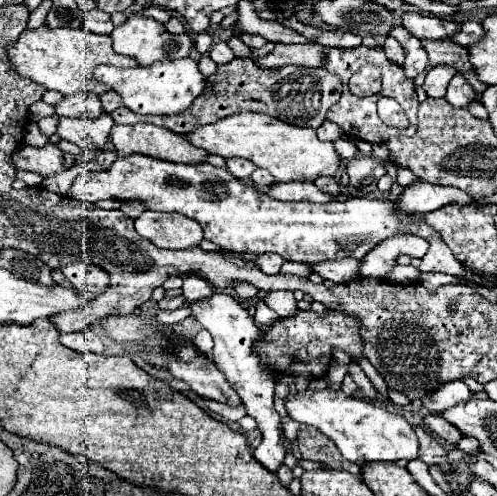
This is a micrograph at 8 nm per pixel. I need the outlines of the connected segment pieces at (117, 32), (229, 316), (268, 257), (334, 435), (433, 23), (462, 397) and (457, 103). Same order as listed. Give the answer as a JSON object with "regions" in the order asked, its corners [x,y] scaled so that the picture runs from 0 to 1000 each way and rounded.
{"regions":[[[[266,26],[258,30],[258,38],[245,50],[233,50],[225,63],[225,83],[229,83],[229,103],[241,111],[262,111],[278,119],[278,131],[306,131],[314,123],[330,123],[330,119],[366,119],[366,115],[382,115],[386,99],[390,99],[390,75],[382,67],[362,67],[362,71],[346,71],[330,58],[326,46],[318,46],[306,34],[290,34],[282,26]]],[[[435,583],[427,595],[386,607],[382,611],[386,639],[427,671],[431,704],[427,720],[435,740],[455,756],[463,776],[471,776],[471,788],[487,800],[487,813],[495,817],[495,829],[503,841],[519,849],[519,865],[527,869],[527,893],[507,909],[519,933],[527,933],[535,946],[555,954],[559,938],[571,929],[571,901],[567,901],[567,869],[563,869],[563,837],[551,825],[551,760],[535,752],[523,740],[523,724],[515,712],[507,712],[507,692],[523,679],[523,663],[511,651],[511,639],[491,623],[467,595]]],[[[531,510],[531,514],[515,518],[515,534],[539,554],[555,554],[563,546],[567,530],[571,530],[571,522],[563,514],[551,514],[551,510]]],[[[608,788],[592,800],[575,800],[575,829],[588,845],[644,865],[660,885],[676,893],[688,921],[708,933],[732,938],[740,929],[797,933],[805,925],[845,925],[845,897],[829,857],[809,837],[777,829],[748,808],[696,800],[688,788]]],[[[817,26],[809,38],[809,50],[841,79],[865,79],[865,83],[881,83],[881,79],[901,79],[913,67],[922,67],[926,46],[913,42],[893,42],[881,34],[853,34],[841,26]]],[[[905,768],[905,772],[889,776],[881,788],[873,788],[865,800],[857,800],[853,821],[865,833],[889,833],[930,808],[942,808],[946,800],[950,800],[950,792],[934,768]]],[[[918,147],[901,171],[901,188],[897,188],[897,204],[909,208],[913,216],[938,216],[946,204],[954,204],[954,183],[946,175],[946,167],[934,159],[930,147]]]]}

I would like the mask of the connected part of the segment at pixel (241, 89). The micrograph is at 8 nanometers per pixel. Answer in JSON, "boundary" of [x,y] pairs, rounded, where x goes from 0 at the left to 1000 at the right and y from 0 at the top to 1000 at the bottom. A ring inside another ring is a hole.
{"boundary":[[[467,119],[451,131],[439,131],[435,147],[419,155],[419,171],[410,188],[358,232],[278,232],[254,216],[225,224],[233,248],[310,248],[326,252],[350,268],[386,268],[402,252],[423,252],[439,240],[463,236],[483,224],[511,224],[555,236],[584,252],[604,256],[644,256],[656,240],[660,220],[684,200],[688,192],[688,163],[656,143],[656,139],[628,139],[628,135],[596,135],[571,131],[559,139],[519,139],[511,119]]]}

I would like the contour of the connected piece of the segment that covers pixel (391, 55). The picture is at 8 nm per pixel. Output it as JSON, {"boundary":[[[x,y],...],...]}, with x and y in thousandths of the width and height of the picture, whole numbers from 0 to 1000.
{"boundary":[[[777,75],[773,79],[773,103],[777,103],[777,115],[801,131],[809,131],[809,119],[813,119],[813,103],[809,103],[809,91],[793,79],[793,75]]]}

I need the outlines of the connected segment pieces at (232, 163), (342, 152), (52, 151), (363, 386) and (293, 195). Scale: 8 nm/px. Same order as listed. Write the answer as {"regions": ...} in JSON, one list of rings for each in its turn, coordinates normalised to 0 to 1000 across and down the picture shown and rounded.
{"regions":[[[[463,317],[463,321],[455,321],[455,329],[459,329],[463,349],[467,349],[471,357],[479,357],[479,361],[495,361],[495,357],[503,357],[503,349],[511,345],[511,333],[507,333],[499,321]]],[[[684,276],[680,284],[672,284],[672,300],[680,304],[680,313],[688,317],[688,321],[712,321],[724,304],[720,304],[720,296],[716,296],[716,288],[712,284],[700,284],[700,280],[692,280],[692,276]]],[[[93,292],[93,296],[40,296],[24,313],[24,329],[32,341],[52,341],[64,349],[85,353],[85,361],[113,353],[121,345],[133,345],[137,337],[129,333],[129,313],[113,292]]],[[[708,732],[704,736],[704,744],[700,744],[700,752],[708,756],[708,764],[712,764],[712,772],[720,776],[720,788],[736,800],[736,804],[761,804],[761,788],[757,788],[757,780],[748,776],[748,768],[740,764],[740,756],[732,756],[732,748],[716,736],[716,732]]],[[[588,365],[588,369],[551,369],[539,385],[539,397],[559,405],[628,405],[628,409],[660,409],[668,405],[664,393],[648,389],[632,369],[620,365]]]]}

